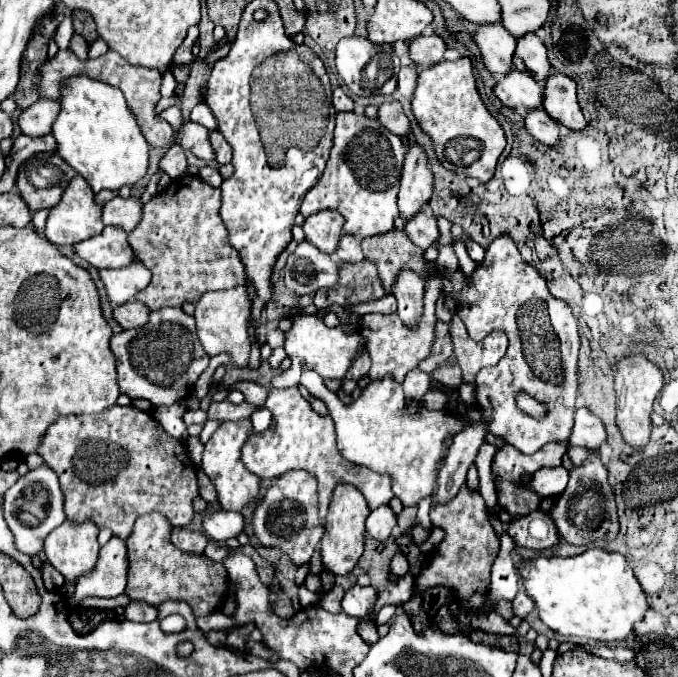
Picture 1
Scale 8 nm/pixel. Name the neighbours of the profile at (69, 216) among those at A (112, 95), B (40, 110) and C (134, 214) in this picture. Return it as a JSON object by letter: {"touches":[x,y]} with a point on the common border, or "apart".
{"A":{"touches":[86,181]},"B":"apart","C":{"touches":[101,215]}}

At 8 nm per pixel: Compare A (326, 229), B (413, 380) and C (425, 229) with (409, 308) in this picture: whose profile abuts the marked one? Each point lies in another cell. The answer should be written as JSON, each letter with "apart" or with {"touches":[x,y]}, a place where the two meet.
{"A":"apart","B":"apart","C":"apart"}

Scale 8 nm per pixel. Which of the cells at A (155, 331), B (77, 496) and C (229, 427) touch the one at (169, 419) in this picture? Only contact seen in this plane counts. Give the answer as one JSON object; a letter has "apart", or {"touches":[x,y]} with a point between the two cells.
{"A":{"touches":[168,405]},"B":{"touches":[165,430]},"C":"apart"}

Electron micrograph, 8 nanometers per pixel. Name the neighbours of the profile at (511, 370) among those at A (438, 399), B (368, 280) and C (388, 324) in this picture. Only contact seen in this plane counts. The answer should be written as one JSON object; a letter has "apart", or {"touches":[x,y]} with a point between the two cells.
{"A":"apart","B":"apart","C":{"touches":[443,283]}}

